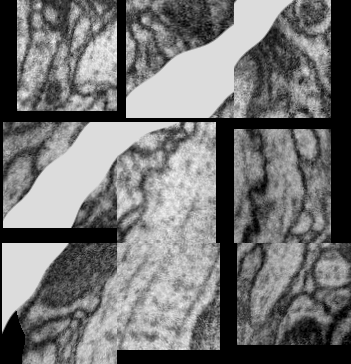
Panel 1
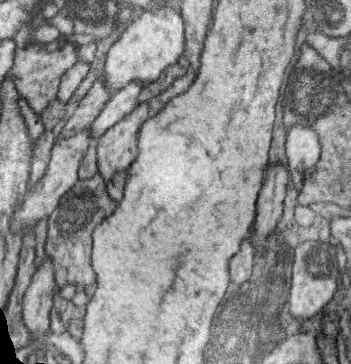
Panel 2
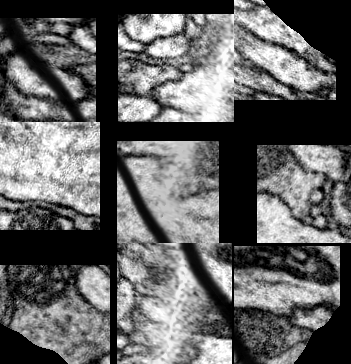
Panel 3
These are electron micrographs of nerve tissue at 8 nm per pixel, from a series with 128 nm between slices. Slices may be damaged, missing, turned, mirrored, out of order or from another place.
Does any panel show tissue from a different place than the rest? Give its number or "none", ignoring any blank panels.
none

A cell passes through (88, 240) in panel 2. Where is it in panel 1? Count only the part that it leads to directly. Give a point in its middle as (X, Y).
(79, 275)

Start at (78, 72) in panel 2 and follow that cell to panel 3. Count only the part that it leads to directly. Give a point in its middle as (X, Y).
(175, 46)

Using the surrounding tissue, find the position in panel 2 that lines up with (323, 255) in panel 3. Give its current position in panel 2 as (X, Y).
(126, 352)

